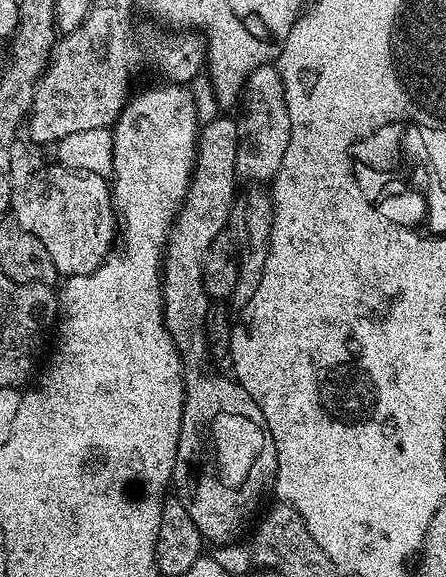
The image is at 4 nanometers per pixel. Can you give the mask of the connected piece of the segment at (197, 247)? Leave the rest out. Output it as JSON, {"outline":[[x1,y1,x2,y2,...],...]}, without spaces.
{"outline":[[218,117,200,128,197,140,197,166,193,168,193,179,181,211,173,221,169,241,163,252,163,278,161,300,165,303,165,324,175,341,175,349,181,358,185,377,185,408,181,414,179,445,173,462,172,490,180,499,183,509,191,513,191,521,199,525,202,536,213,543,233,543,241,535,241,530,254,522,253,514,265,495,265,490,276,480,277,450,269,432,270,427,251,396,241,388,236,378,228,374,216,375,209,368,209,334,207,333,207,313,211,306,208,293,203,289,203,265,209,252,211,241,226,230,233,201,238,194,239,176,237,173,237,125,238,120]]}

